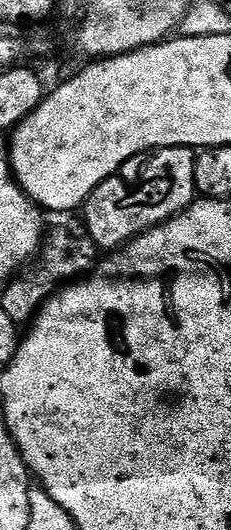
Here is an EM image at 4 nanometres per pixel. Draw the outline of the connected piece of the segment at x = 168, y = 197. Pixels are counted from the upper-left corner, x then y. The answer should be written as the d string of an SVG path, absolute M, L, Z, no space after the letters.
M168 146L151 153L130 183L121 182L121 177L118 176L101 182L84 203L85 233L97 244L99 251L113 252L137 238L139 234L143 234L145 230L159 226L187 210L196 198L195 157L193 149L185 146Z

